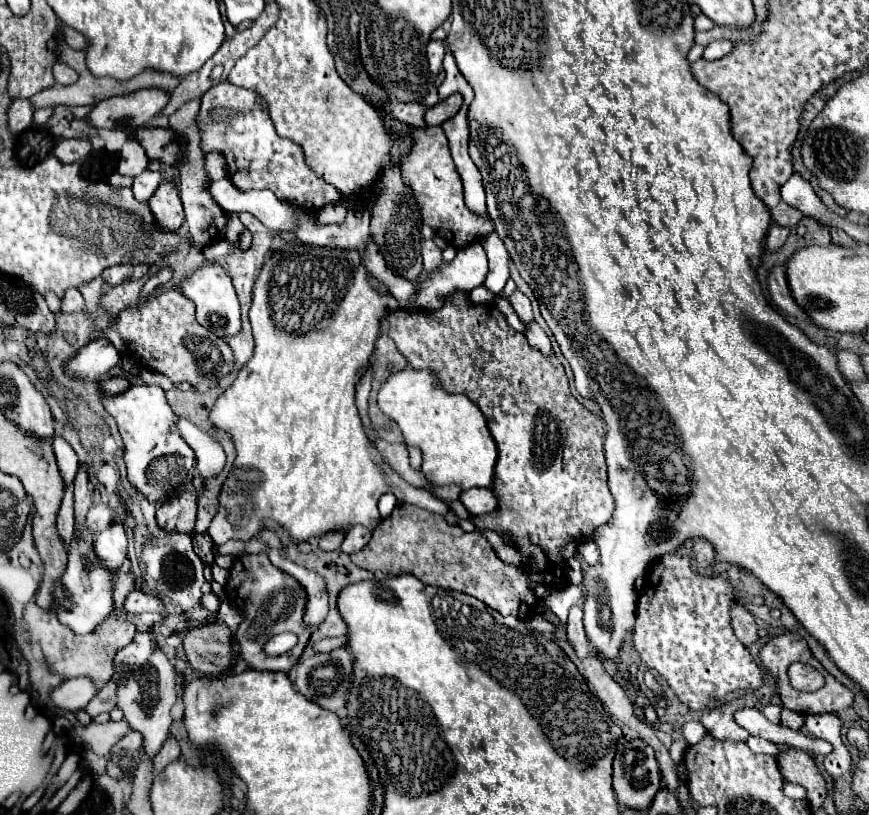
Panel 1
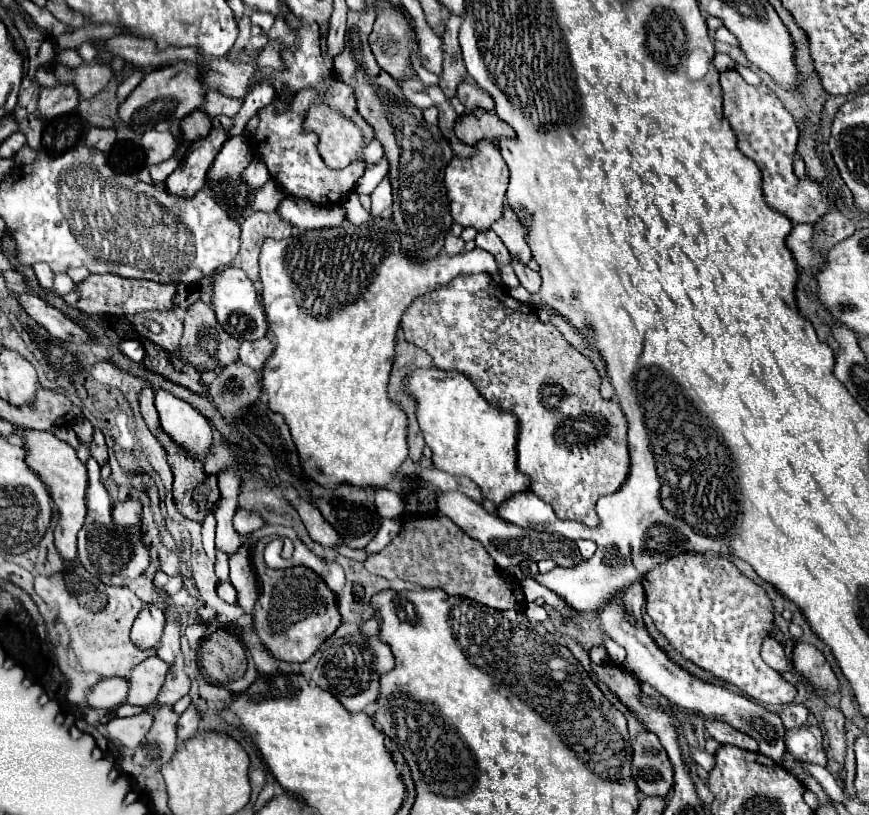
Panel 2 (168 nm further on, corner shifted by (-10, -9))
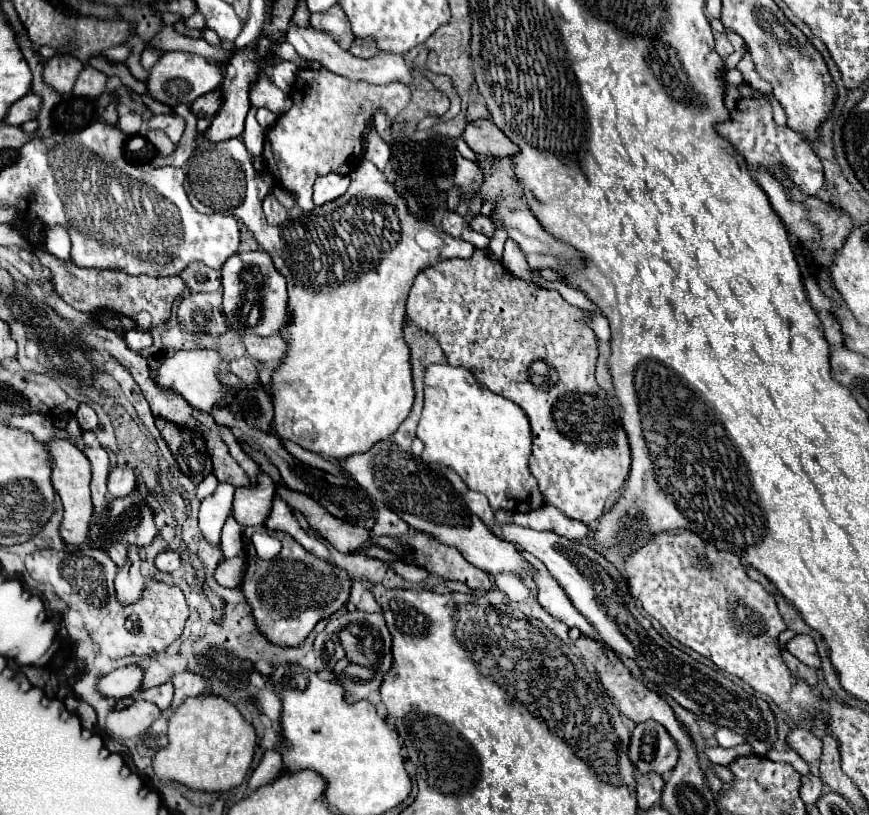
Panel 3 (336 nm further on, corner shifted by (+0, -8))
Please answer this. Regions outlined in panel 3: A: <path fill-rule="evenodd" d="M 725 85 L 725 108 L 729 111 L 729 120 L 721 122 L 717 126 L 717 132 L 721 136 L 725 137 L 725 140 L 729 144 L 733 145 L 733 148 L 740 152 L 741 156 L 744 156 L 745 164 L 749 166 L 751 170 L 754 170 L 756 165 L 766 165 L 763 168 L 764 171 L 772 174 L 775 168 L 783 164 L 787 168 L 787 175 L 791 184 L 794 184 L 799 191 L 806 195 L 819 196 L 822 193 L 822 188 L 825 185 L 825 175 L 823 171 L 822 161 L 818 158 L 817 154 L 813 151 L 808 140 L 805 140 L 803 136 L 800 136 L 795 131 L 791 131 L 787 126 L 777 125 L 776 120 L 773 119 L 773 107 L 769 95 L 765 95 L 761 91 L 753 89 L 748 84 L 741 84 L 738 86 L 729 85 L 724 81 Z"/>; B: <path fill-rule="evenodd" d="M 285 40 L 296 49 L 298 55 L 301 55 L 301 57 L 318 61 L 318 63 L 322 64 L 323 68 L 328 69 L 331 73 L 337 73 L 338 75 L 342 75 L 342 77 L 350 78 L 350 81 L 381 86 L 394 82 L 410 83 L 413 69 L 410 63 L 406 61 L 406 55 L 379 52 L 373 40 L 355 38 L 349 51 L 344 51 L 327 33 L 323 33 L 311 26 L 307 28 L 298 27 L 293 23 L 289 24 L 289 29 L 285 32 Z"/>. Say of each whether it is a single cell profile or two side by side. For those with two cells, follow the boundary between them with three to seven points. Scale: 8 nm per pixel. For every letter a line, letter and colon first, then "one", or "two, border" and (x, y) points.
A: one
B: two, border (348, 52), (361, 58), (369, 58), (378, 52)

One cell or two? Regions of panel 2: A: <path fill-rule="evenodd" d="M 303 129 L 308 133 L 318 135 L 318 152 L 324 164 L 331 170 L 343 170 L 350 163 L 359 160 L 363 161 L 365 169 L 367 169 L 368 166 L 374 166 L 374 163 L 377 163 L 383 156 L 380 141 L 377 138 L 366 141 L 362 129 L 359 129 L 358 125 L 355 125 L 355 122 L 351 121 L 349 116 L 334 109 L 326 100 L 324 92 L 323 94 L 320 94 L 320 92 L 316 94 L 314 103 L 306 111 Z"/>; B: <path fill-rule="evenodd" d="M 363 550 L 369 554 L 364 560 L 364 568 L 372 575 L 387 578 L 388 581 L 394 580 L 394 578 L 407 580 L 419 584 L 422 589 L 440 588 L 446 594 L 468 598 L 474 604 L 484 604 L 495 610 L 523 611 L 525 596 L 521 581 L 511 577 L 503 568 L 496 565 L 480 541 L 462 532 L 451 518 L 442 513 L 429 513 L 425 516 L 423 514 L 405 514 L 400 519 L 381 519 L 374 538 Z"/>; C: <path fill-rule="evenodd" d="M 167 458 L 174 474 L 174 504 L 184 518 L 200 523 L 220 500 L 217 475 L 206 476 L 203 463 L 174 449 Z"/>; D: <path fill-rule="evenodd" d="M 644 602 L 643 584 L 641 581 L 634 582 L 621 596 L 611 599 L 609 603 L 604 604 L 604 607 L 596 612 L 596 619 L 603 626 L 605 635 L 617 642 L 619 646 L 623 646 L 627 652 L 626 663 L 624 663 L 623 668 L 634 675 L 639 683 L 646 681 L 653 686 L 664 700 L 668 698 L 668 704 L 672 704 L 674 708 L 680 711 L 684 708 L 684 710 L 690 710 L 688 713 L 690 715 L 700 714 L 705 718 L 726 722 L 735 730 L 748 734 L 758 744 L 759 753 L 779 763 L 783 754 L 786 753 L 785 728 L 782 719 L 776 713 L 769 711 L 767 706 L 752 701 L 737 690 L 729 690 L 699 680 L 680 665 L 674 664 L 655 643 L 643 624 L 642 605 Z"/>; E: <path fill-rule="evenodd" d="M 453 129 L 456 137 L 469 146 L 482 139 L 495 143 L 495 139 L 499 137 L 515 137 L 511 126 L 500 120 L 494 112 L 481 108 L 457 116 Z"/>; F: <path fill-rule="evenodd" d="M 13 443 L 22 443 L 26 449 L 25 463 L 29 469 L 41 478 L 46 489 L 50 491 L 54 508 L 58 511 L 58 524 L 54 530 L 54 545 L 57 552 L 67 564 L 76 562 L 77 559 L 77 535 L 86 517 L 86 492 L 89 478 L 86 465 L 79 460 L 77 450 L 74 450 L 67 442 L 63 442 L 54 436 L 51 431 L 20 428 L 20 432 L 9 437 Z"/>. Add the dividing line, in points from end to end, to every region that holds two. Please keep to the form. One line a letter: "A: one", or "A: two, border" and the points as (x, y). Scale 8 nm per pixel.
A: one
B: two, border (399, 519), (400, 531), (382, 549), (369, 555)
C: one
D: one
E: one
F: one

